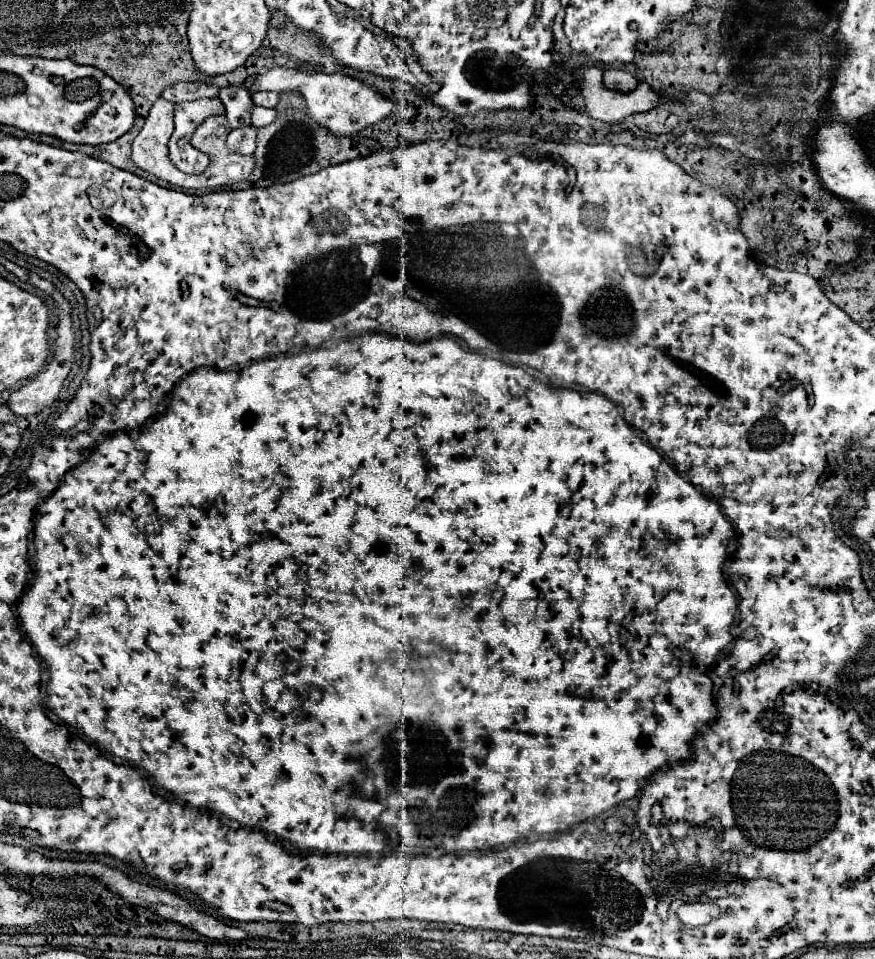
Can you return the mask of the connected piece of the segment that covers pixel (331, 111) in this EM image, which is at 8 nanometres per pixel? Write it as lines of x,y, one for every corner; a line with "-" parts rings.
273,67
257,77
257,81
249,87
249,93
255,91
285,91
297,89
307,101
307,113
317,123
377,123
395,111
397,103
375,91
371,85
353,79
343,73
305,73
289,67

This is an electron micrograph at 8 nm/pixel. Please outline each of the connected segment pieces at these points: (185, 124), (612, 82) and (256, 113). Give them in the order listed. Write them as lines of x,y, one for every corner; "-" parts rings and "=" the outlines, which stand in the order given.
197,99
197,101
177,103
175,105
175,131
171,137
177,137
177,141
189,141
197,125
203,123
207,115
215,115
223,111
225,107
219,99
=
607,69
605,71
605,87
613,91
633,91
637,87
637,79
623,69
=
256,105
251,107
251,119
255,127
265,127
275,119
275,110
267,108
258,108

